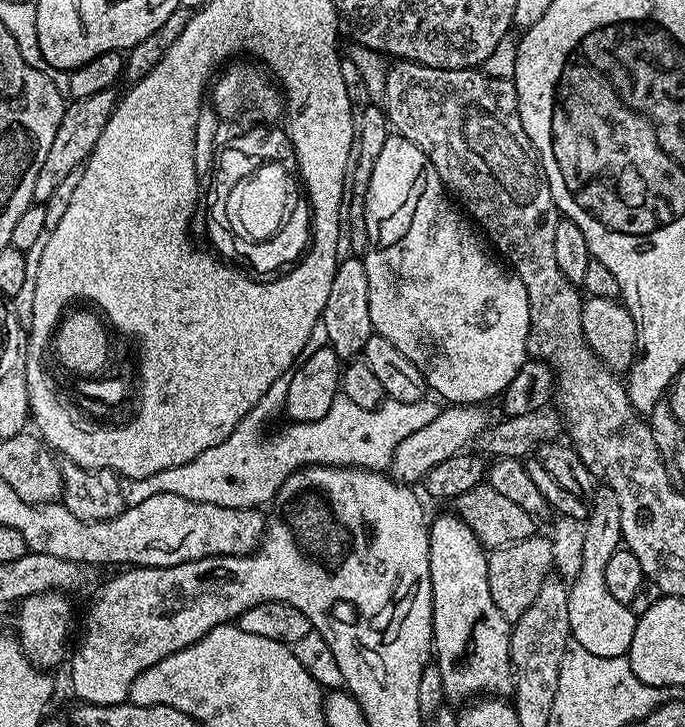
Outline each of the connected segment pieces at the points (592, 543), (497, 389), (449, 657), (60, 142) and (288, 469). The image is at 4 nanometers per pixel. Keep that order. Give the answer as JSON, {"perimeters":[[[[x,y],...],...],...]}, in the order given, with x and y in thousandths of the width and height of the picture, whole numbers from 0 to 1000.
{"perimeters":[[[[876,666],[867,671],[854,719],[850,776],[829,813],[831,871],[836,882],[860,894],[861,900],[872,900],[873,904],[912,902],[921,891],[931,847],[918,832],[905,831],[899,823],[892,821],[891,812],[885,807],[885,777],[909,744],[907,703],[893,670]]],[[[569,184],[564,190],[564,201],[552,210],[552,223],[546,223],[546,234],[540,239],[540,256],[531,279],[534,294],[534,316],[537,318],[539,338],[528,356],[534,366],[534,388],[540,388],[540,443],[547,461],[564,465],[599,498],[610,503],[610,509],[619,516],[619,527],[626,535],[638,539],[635,543],[644,552],[655,557],[701,556],[717,545],[728,546],[740,528],[746,525],[771,488],[771,455],[774,454],[774,421],[768,410],[768,393],[734,362],[723,363],[709,348],[701,343],[692,320],[683,315],[685,304],[674,296],[673,287],[664,279],[654,281],[655,265],[642,248],[639,234],[628,223],[628,217],[604,195],[599,195],[591,187]]],[[[664,707],[642,710],[629,717],[628,740],[628,806],[631,807],[631,884],[634,917],[645,927],[648,956],[655,964],[688,964],[691,960],[742,960],[750,952],[745,878],[749,860],[721,834],[715,823],[712,799],[712,759],[695,744],[695,737]]],[[[165,122],[149,124],[149,129],[137,129],[131,135],[105,138],[91,157],[91,168],[85,168],[85,184],[79,184],[79,195],[67,212],[67,223],[61,223],[61,234],[55,234],[55,246],[50,250],[48,276],[63,283],[95,243],[107,237],[108,228],[124,224],[137,206],[143,190],[149,190],[149,179],[161,162],[164,150],[172,142],[171,128]]],[[[409,523],[409,528],[403,528],[403,534],[394,534],[394,536],[388,536],[388,542],[382,542],[377,558],[371,558],[371,564],[365,564],[365,569],[359,569],[359,575],[353,575],[353,580],[347,580],[347,586],[336,597],[336,602],[330,602],[330,608],[318,608],[318,613],[307,613],[307,619],[295,619],[295,624],[289,624],[289,630],[283,630],[266,641],[254,641],[248,646],[236,646],[231,652],[219,652],[213,657],[182,659],[175,667],[178,685],[182,695],[191,696],[201,691],[213,691],[213,685],[225,685],[225,680],[260,680],[266,685],[307,691],[331,699],[380,699],[390,688],[391,692],[401,689],[403,677],[418,663],[418,657],[423,657],[431,649],[457,638],[483,644],[558,646],[571,640],[572,626],[581,608],[591,607],[593,602],[599,602],[599,597],[616,591],[616,586],[634,580],[634,575],[645,565],[644,557],[635,549],[631,549],[632,552],[629,549],[620,547],[603,556],[562,549],[552,561],[530,561],[517,558],[517,553],[511,553],[511,547],[496,542],[482,558],[482,564],[463,579],[426,580],[420,583],[422,589],[412,590],[404,600],[390,600],[385,596],[385,587],[403,571],[410,571],[416,565],[419,545],[415,542],[415,523]]]]}

